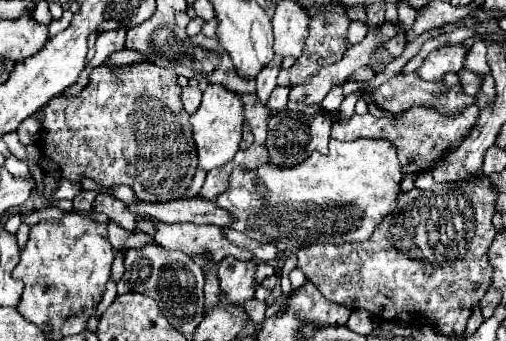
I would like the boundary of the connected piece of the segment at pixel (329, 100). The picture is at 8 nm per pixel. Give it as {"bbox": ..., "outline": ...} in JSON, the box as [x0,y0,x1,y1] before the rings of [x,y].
{"bbox":[320,87,344,111],"outline":[[[334,87],[334,89],[330,89],[330,93],[324,97],[324,101],[322,101],[320,105],[322,105],[326,111],[338,111],[342,99],[344,99],[342,87]]]}

